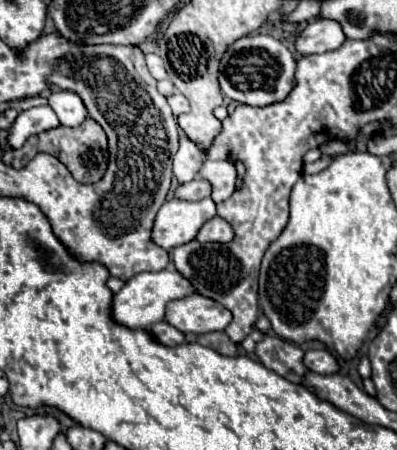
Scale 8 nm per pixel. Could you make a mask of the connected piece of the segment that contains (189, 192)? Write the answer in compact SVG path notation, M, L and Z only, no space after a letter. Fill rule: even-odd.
M194 178L186 184L178 184L178 188L174 190L174 196L178 200L192 200L192 202L206 198L208 194L210 194L210 184L202 182L200 178Z

